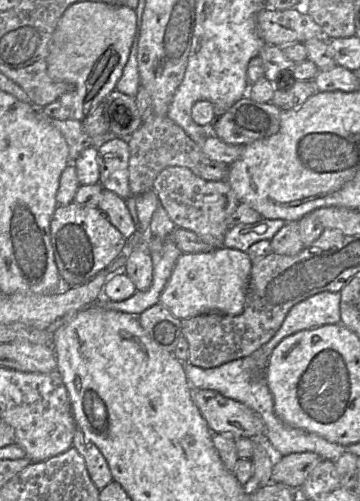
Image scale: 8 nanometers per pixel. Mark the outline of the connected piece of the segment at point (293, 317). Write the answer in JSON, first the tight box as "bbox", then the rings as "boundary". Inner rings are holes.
{"bbox":[261,292,341,359],"boundary":[[[340,292],[317,293],[294,305],[280,328],[261,349],[269,359],[273,349],[283,338],[301,330],[338,323],[341,323]]]}

